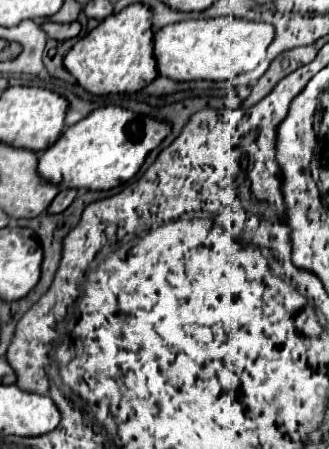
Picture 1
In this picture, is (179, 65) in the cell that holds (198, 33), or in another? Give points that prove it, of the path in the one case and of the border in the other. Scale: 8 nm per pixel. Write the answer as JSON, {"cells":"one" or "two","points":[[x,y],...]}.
{"cells":"one","points":[[201,47]]}

